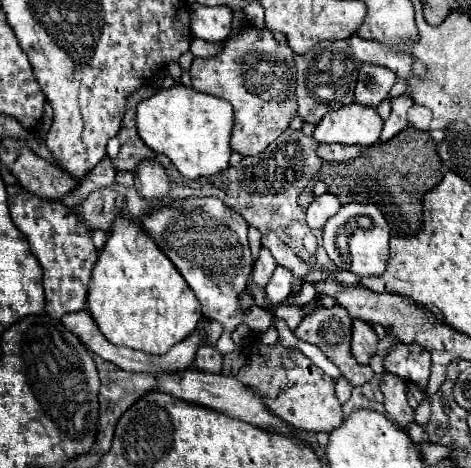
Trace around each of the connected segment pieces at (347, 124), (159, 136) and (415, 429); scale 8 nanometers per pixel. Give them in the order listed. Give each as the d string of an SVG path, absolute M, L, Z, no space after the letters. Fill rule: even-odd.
M360 103L330 111L322 123L316 125L314 139L318 143L342 143L342 145L374 145L378 143L384 121L380 115Z
M176 83L172 89L158 91L152 99L140 101L136 123L142 141L154 153L164 153L188 179L210 177L230 167L230 135L234 117L232 105L224 99L204 95L192 87Z
M413 422L408 426L408 434L412 441L416 444L428 442L428 435L424 431L423 427Z

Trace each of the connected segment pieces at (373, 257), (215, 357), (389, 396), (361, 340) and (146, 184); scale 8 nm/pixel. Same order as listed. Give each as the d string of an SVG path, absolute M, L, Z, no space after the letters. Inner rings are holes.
M350 203L348 207L340 207L340 211L328 219L324 227L324 249L330 257L330 261L344 271L350 271L358 277L372 277L382 275L388 263L388 239L390 239L390 227L386 219L382 217L380 209L376 205L360 205ZM344 235L348 239L350 255L344 257Z
M204 345L204 347L200 347L200 351L196 355L194 367L200 371L220 373L220 369L222 369L222 355L214 347Z
M384 371L380 379L380 391L384 393L384 407L388 415L402 427L414 421L414 409L406 401L406 381L398 375Z
M354 319L352 321L352 355L366 365L370 357L376 353L376 343L378 343L378 335L370 327L370 323Z
M144 159L140 165L136 165L134 171L136 189L146 199L162 199L168 193L170 181L164 171L164 167L156 159Z

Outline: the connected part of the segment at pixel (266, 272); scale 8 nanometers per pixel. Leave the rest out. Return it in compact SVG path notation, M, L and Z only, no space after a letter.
M262 247L260 255L258 255L258 261L254 265L254 283L258 287L264 287L270 281L274 269L276 269L276 261L274 261L272 253L266 247Z

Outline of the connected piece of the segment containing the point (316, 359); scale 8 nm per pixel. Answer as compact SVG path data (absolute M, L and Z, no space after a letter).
M186 197L186 199L176 199L170 203L164 203L156 209L146 211L140 217L140 227L152 237L152 241L158 245L164 255L174 263L178 273L186 279L188 287L196 293L204 319L210 321L220 321L224 325L224 333L216 343L216 349L226 355L234 351L234 341L230 333L234 331L236 325L246 323L255 333L263 334L276 327L282 347L290 351L300 351L306 355L316 367L320 367L324 373L328 373L332 379L340 379L342 373L340 369L312 343L298 341L290 327L286 325L284 319L274 317L272 313L264 311L262 307L240 307L240 295L246 289L246 281L252 271L252 257L250 257L250 247L248 247L248 223L242 215L232 211L228 205L224 205L218 197Z

